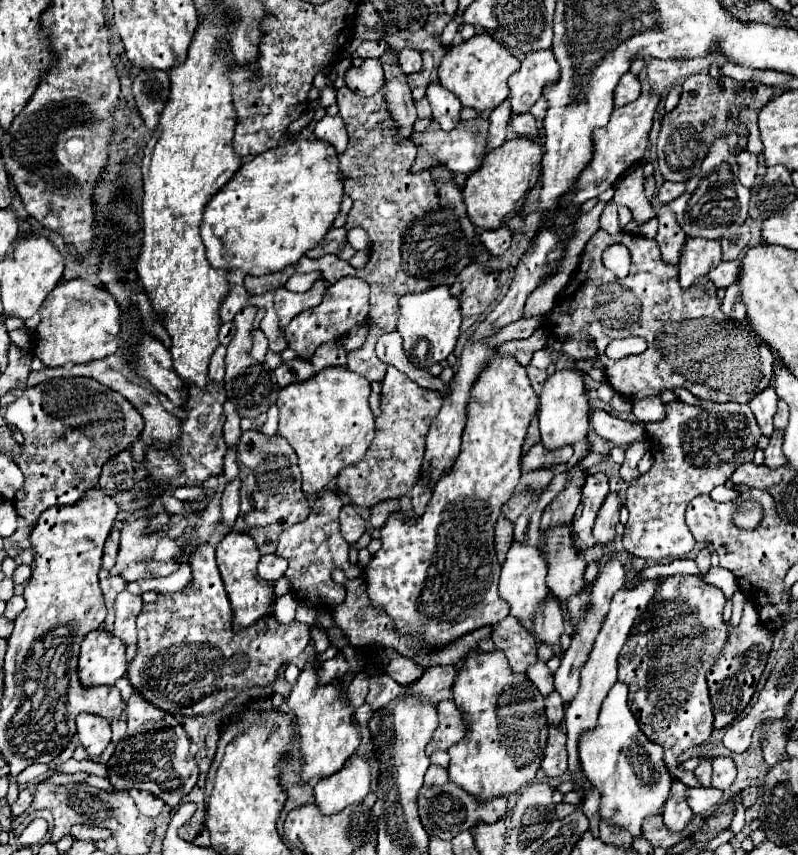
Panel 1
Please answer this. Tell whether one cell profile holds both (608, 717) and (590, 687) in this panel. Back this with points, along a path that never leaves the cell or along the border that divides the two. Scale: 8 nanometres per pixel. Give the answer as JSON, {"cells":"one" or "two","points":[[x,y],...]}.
{"cells":"two","points":[[584,775],[578,753],[581,736],[595,729],[603,700],[618,681]]}

